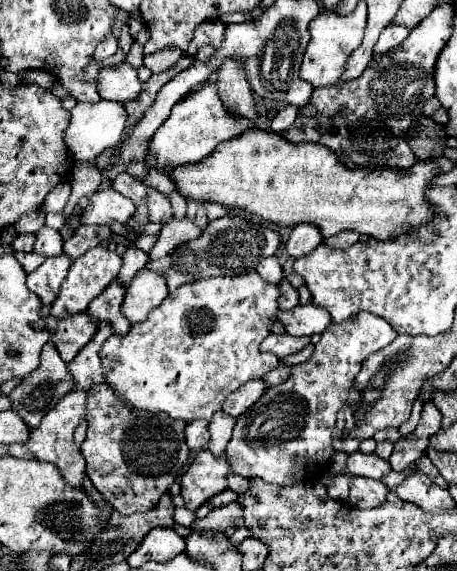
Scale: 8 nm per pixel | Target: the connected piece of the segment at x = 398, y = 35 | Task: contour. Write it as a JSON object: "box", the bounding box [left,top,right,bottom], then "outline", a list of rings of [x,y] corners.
{"box":[374,24,408,56],"outline":[[[394,24],[386,26],[386,30],[382,30],[382,34],[380,34],[380,38],[378,38],[376,46],[374,46],[374,56],[398,48],[404,42],[406,36],[408,36],[408,28],[394,26]]]}

